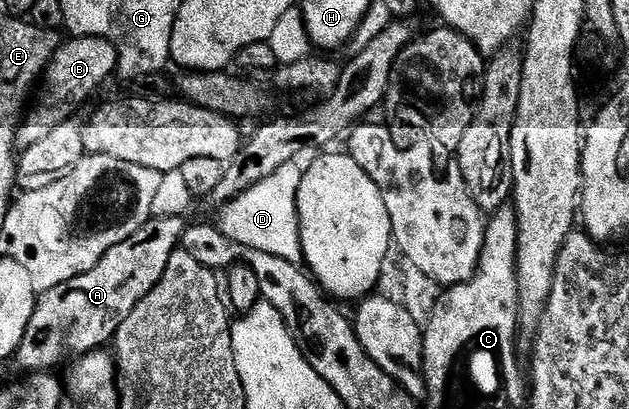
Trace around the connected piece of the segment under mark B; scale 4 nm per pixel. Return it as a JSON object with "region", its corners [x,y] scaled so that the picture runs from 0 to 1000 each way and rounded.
{"region":[[[124,90],[111,95],[107,105],[94,108],[86,142],[73,161],[70,205],[65,210],[67,230],[60,237],[60,259],[49,264],[40,279],[38,293],[29,311],[30,367],[51,359],[51,350],[64,350],[64,340],[76,333],[91,306],[100,306],[103,296],[119,284],[118,274],[135,252],[137,242],[169,196],[184,178],[184,122],[175,100],[164,90]]]}

